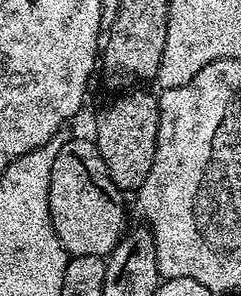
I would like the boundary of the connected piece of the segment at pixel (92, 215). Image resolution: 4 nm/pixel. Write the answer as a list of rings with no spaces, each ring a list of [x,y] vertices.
[[[74,137],[71,141],[63,140],[59,144],[50,172],[48,207],[52,227],[70,257],[109,257],[127,228],[122,197],[123,190],[112,183],[108,167],[93,140],[85,141],[82,137]]]

